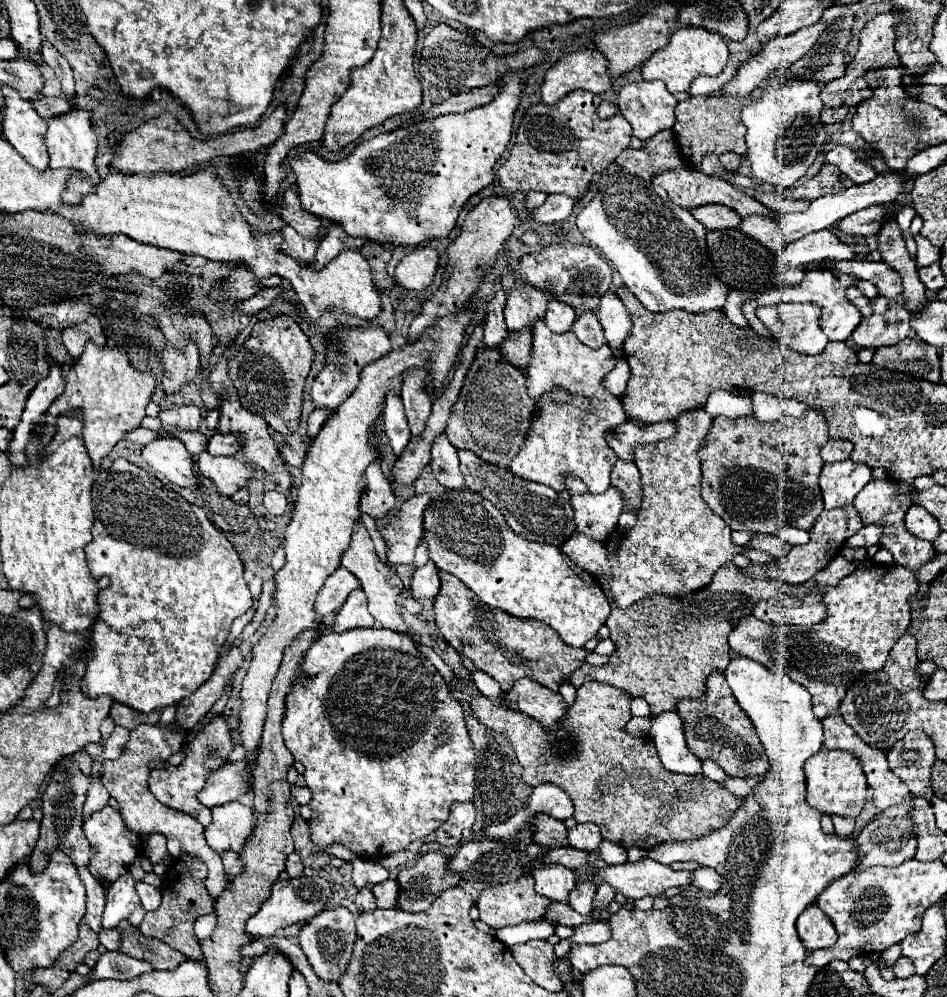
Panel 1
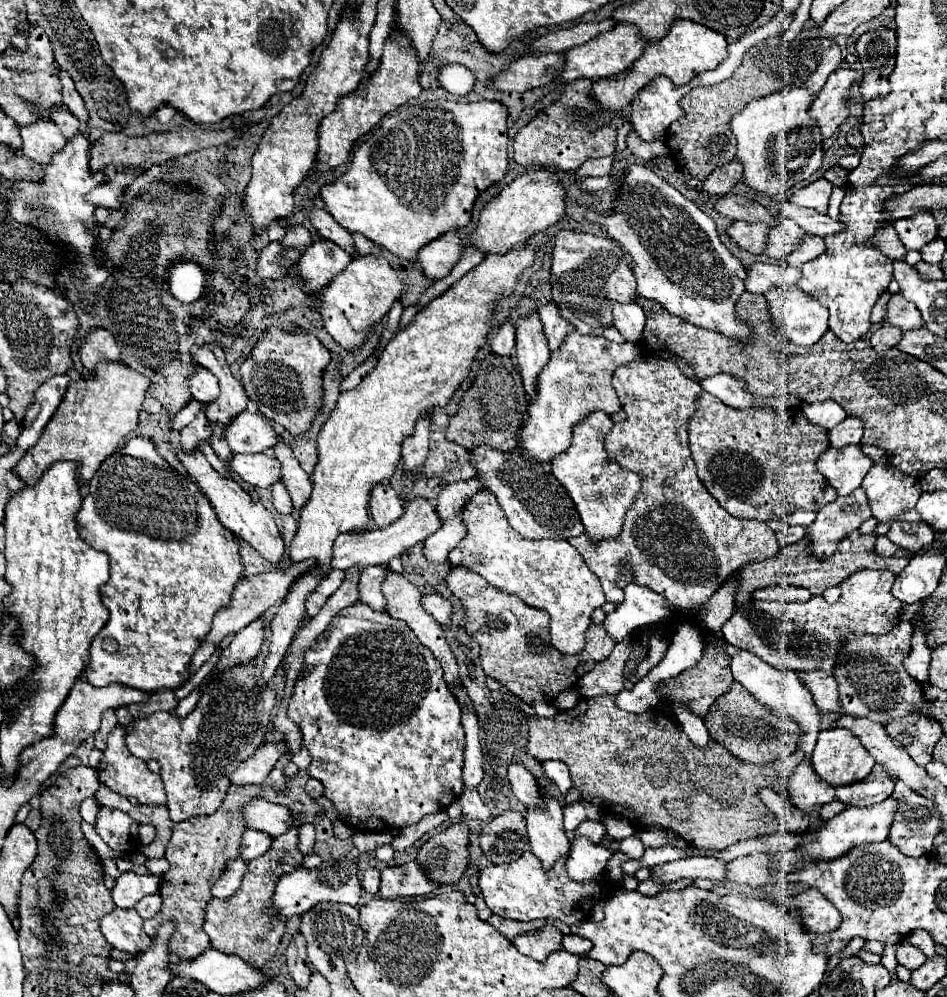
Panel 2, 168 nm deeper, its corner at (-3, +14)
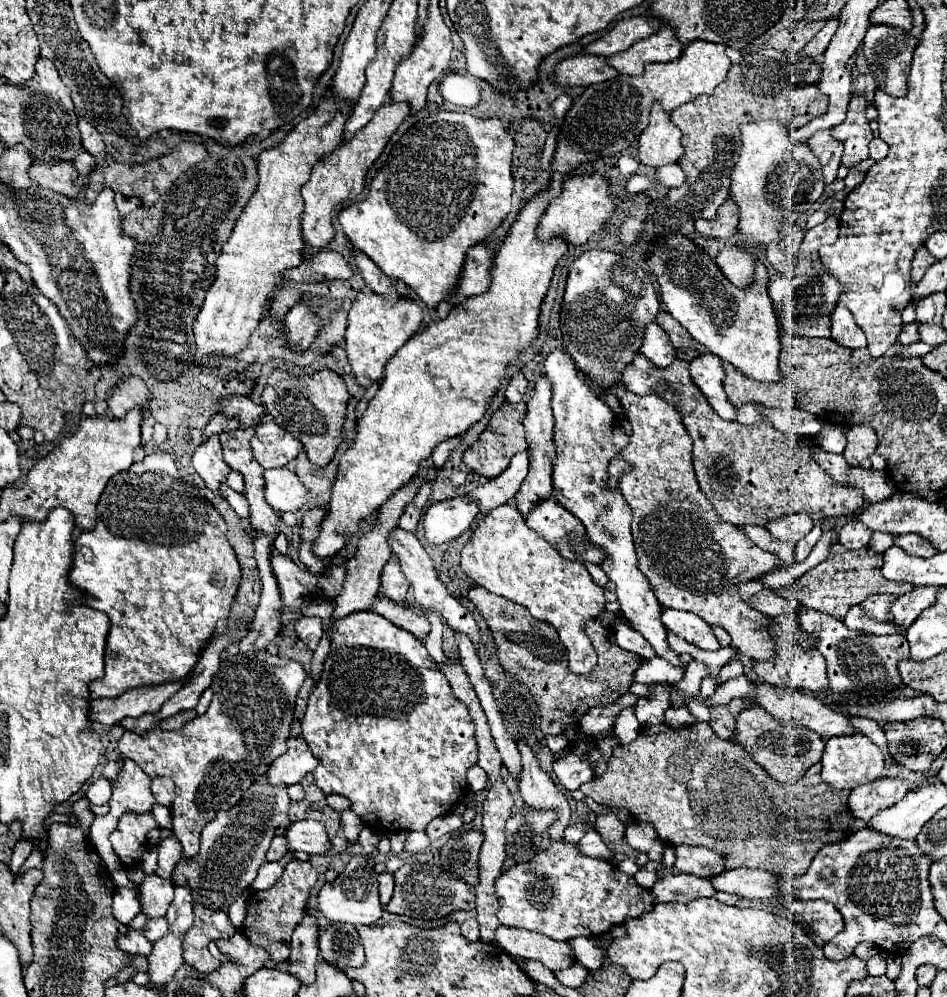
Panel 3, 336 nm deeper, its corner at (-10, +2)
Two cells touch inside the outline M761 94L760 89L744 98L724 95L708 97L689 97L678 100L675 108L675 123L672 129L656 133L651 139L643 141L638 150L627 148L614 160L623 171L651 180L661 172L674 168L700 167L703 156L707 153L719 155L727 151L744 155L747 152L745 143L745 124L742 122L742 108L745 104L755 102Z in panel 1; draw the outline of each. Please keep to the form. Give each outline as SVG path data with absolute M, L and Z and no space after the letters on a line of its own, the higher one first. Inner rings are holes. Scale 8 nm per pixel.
M760 89L744 98L724 95L708 97L689 97L678 100L675 108L675 123L672 131L675 134L677 145L685 161L695 168L700 167L703 156L707 153L719 155L727 151L744 155L747 152L745 143L745 124L742 122L742 108L745 104L755 102L761 94Z
M671 129L660 131L651 139L643 141L639 150L631 147L623 150L614 163L623 171L643 180L651 180L666 170L690 167L689 162L681 155Z

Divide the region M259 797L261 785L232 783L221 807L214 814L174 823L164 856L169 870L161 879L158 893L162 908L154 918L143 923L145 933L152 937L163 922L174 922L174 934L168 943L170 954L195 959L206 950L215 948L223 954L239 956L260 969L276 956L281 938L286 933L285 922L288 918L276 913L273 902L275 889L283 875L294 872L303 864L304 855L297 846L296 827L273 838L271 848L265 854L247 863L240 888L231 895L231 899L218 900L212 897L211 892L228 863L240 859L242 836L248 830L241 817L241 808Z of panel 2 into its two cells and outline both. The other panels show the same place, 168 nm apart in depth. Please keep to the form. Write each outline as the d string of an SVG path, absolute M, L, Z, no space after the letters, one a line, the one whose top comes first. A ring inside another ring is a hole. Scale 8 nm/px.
M232 783L221 807L214 814L174 823L171 841L167 844L164 856L169 870L161 879L158 893L162 899L162 908L154 918L144 920L143 923L145 933L152 937L163 922L174 922L174 934L168 943L170 954L195 959L212 948L203 930L207 906L212 900L211 888L224 873L228 863L240 859L242 836L248 830L248 825L241 817L241 808L259 797L261 785Z
M292 827L285 834L273 838L271 848L259 858L247 863L239 890L231 899L218 900L212 897L207 906L203 930L211 947L227 955L239 956L255 968L263 969L273 959L286 933L285 922L274 908L273 896L276 886L283 875L297 870L303 864L304 855L299 851L298 829Z

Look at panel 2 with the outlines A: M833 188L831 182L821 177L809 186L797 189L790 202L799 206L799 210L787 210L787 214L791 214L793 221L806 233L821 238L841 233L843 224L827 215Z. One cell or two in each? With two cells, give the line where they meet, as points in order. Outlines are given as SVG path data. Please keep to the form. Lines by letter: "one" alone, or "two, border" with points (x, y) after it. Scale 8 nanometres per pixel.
A: two, border (799, 207), (810, 207), (826, 215)

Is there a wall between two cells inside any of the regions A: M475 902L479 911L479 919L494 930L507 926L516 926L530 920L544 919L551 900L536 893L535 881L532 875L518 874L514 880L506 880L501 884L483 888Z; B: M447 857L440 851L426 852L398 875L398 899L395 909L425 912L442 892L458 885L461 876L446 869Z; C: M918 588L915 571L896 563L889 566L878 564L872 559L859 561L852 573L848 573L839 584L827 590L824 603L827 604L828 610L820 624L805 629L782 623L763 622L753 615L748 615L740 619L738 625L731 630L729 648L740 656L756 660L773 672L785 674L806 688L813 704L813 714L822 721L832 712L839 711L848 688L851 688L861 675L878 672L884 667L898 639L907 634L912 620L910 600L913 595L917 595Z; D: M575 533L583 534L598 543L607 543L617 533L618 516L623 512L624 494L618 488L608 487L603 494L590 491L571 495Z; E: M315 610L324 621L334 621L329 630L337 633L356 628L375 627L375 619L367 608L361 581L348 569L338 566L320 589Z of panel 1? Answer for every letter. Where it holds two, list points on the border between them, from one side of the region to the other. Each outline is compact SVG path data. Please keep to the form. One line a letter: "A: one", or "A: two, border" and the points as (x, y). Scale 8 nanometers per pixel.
A: one
B: one
C: one
D: one
E: two, border (360, 589), (354, 589), (331, 618)

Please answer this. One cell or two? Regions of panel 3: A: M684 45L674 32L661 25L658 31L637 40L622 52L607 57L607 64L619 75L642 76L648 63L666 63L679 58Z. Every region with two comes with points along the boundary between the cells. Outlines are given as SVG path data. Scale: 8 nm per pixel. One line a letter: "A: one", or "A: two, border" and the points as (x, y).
A: one

